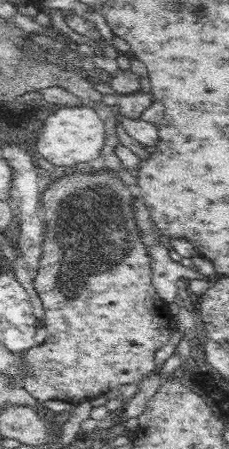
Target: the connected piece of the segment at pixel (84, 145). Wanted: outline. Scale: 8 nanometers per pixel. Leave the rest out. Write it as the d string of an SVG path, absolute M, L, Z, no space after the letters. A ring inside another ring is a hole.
M86 106L62 107L44 120L36 142L40 157L46 158L58 169L68 169L80 162L88 163L100 156L104 146L105 124L93 108Z

